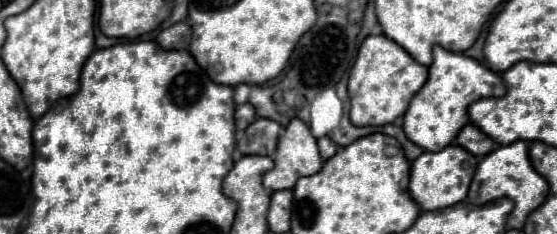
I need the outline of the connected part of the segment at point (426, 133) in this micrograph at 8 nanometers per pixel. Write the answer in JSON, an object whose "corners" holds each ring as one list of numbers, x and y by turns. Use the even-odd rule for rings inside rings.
{"corners":[[443,47,433,49,433,63,429,67,429,79,415,93,409,109,403,117,405,135,425,151,441,151,451,145,457,133,469,123,469,105,483,97,503,97,507,93,505,81,499,73,481,65,463,53,453,53]]}

